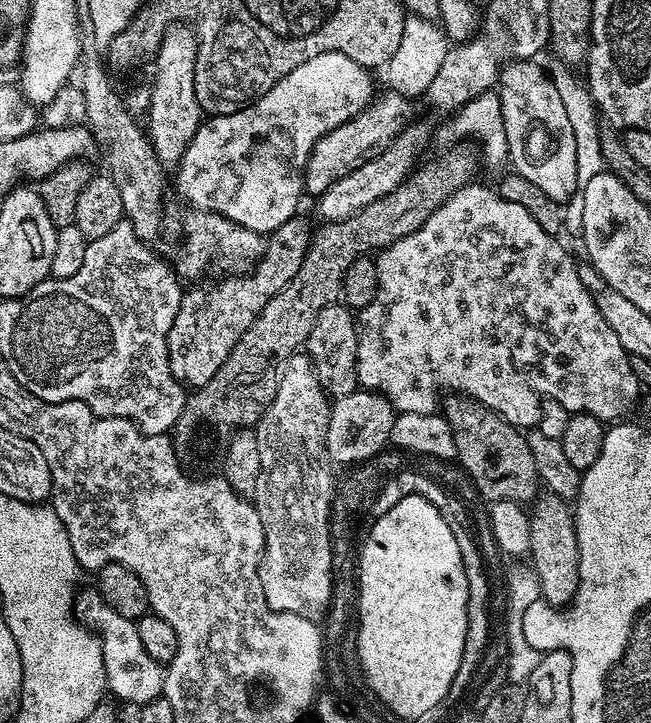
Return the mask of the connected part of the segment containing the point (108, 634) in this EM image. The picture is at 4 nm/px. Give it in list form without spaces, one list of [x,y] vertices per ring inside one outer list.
[[[99,591],[84,592],[75,597],[74,615],[89,632],[99,637],[100,648],[104,651],[104,674],[107,687],[117,696],[115,699],[129,700],[141,706],[163,697],[165,665],[155,660],[138,636],[136,621],[127,620],[118,614],[101,598]]]

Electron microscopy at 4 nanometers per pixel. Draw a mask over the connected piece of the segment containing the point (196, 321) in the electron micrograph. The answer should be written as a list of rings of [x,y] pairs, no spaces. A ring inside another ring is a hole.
[[[295,216],[287,220],[282,226],[273,231],[267,239],[265,250],[257,261],[254,272],[242,278],[226,278],[216,284],[195,285],[194,289],[188,289],[181,295],[178,314],[175,315],[174,325],[167,336],[167,350],[170,358],[171,373],[177,381],[185,387],[198,389],[205,385],[218,372],[218,367],[229,357],[238,340],[250,328],[276,293],[289,284],[290,278],[301,268],[305,254],[311,244],[312,230],[309,230],[307,222],[302,216]]]

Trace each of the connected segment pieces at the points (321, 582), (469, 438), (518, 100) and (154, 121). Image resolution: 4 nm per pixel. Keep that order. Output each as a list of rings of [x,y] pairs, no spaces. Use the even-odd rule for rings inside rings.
[[[306,354],[291,356],[279,381],[274,402],[270,402],[260,421],[254,425],[258,458],[262,458],[262,470],[258,470],[258,486],[254,493],[254,503],[264,527],[260,581],[271,608],[319,621],[333,603],[334,539],[329,517],[334,477],[324,447],[332,413],[330,397],[318,382],[316,367]]]
[[[459,394],[449,395],[443,401],[442,415],[452,427],[455,459],[473,480],[483,499],[486,498],[488,502],[509,500],[523,506],[536,499],[541,487],[540,475],[534,454],[530,454],[528,437],[521,429],[506,422],[486,405]]]
[[[535,59],[513,60],[505,63],[498,77],[498,95],[502,106],[502,118],[506,126],[506,142],[510,164],[522,178],[534,182],[546,198],[556,204],[567,205],[572,195],[577,195],[582,181],[578,178],[578,149],[574,146],[574,129],[570,126],[570,118],[562,106],[562,98],[558,98],[558,90],[554,90],[554,82],[547,71],[536,65]]]
[[[173,22],[162,38],[162,46],[154,61],[156,82],[151,85],[152,101],[146,113],[146,131],[156,157],[164,166],[179,165],[188,143],[200,128],[200,100],[196,97],[198,76],[198,36],[187,23]],[[189,28],[189,29],[188,29]],[[197,48],[197,52],[196,52]],[[197,56],[197,64],[196,64]]]

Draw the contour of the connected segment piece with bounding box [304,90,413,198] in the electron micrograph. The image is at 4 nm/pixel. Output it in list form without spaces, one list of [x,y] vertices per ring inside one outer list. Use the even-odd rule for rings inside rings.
[[[386,92],[385,96],[377,95],[363,112],[327,132],[312,147],[304,167],[304,191],[309,197],[319,198],[323,192],[330,190],[330,186],[334,186],[334,182],[346,178],[358,170],[358,166],[378,158],[378,154],[385,152],[390,142],[394,142],[397,134],[413,119],[413,101],[400,92]]]

